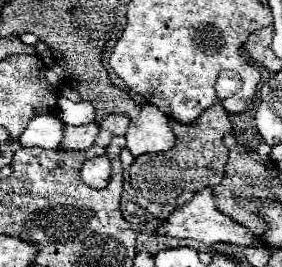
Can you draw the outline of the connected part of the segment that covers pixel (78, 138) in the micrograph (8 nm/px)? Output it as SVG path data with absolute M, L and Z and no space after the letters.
M87 124L87 126L65 125L64 138L60 149L87 150L87 148L93 146L97 134L99 134L99 124Z

